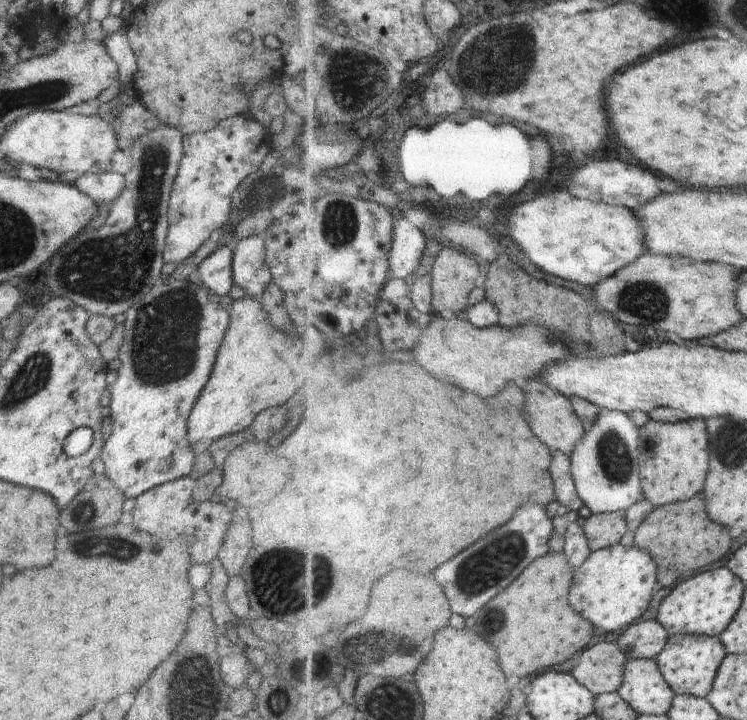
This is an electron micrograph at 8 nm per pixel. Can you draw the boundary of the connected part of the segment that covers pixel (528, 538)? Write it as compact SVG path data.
M530 502L518 510L518 518L506 526L494 530L494 534L482 538L438 570L438 582L446 586L454 612L464 616L476 616L486 604L490 604L502 590L506 590L534 561L552 552L551 540L555 533L554 519L548 514L546 505Z

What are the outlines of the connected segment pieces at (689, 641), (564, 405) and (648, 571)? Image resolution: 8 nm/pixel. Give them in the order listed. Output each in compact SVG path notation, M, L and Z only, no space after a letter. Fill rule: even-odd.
M677 634L670 635L669 644L656 660L677 694L708 698L713 692L722 663L729 653L721 637Z
M534 379L526 388L528 388L526 394L530 394L526 402L526 414L530 414L530 426L552 450L564 451L571 456L574 447L577 447L588 431L584 421L576 412L574 401L553 387L546 379Z
M621 543L609 549L594 551L592 556L575 570L572 586L574 608L590 618L596 626L606 628L606 632L622 630L642 618L656 592L659 580L658 562L650 551L623 546Z

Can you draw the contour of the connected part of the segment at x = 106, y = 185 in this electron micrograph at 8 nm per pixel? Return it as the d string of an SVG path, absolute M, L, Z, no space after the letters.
M106 171L66 177L84 196L97 202L114 202L124 190L125 178L118 173Z

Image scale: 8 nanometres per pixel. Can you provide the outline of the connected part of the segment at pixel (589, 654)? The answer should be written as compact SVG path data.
M617 642L595 644L581 655L581 661L572 672L594 694L618 693L625 684L625 670L629 655Z

